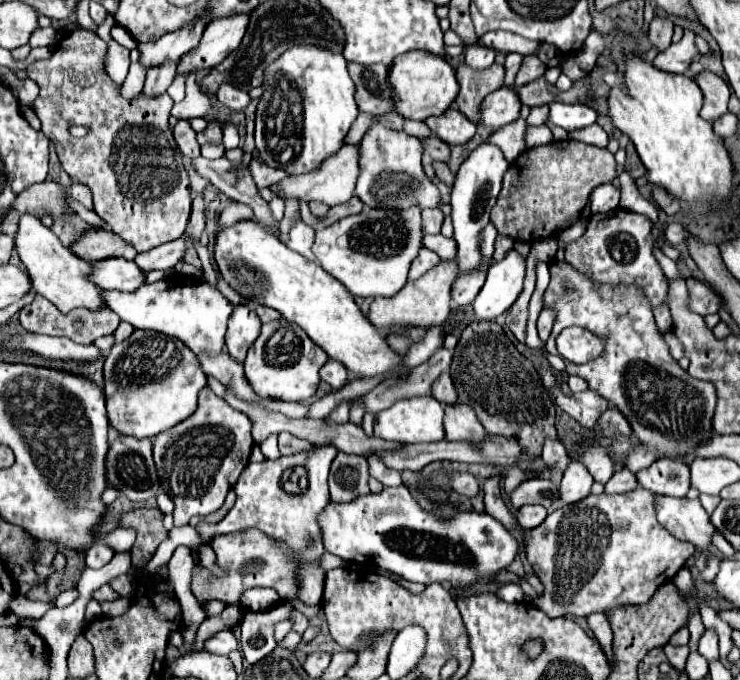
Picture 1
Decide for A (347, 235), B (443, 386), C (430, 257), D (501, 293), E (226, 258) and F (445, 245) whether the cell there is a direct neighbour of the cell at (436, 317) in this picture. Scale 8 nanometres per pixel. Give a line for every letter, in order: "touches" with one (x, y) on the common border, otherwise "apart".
A: touches (393, 295)
B: apart
C: touches (426, 272)
D: apart
E: touches (373, 325)
F: touches (448, 258)

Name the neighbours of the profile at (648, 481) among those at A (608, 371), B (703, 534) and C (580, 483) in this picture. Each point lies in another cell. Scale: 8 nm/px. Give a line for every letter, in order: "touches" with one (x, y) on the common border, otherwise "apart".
A: touches (653, 461)
B: touches (670, 496)
C: apart

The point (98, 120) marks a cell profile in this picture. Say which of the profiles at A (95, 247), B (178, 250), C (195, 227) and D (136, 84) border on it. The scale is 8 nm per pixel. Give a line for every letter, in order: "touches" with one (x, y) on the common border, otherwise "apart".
A: touches (122, 238)
B: touches (159, 245)
C: touches (189, 214)
D: touches (128, 98)

